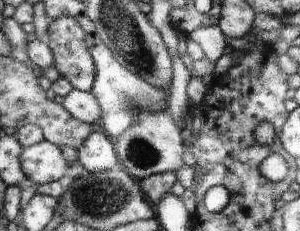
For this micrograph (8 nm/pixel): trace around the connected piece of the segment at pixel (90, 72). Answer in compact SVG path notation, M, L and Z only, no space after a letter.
M65 16L54 20L50 26L50 39L59 73L73 84L74 89L93 92L97 81L98 66L89 48L86 30L80 21L75 17Z

